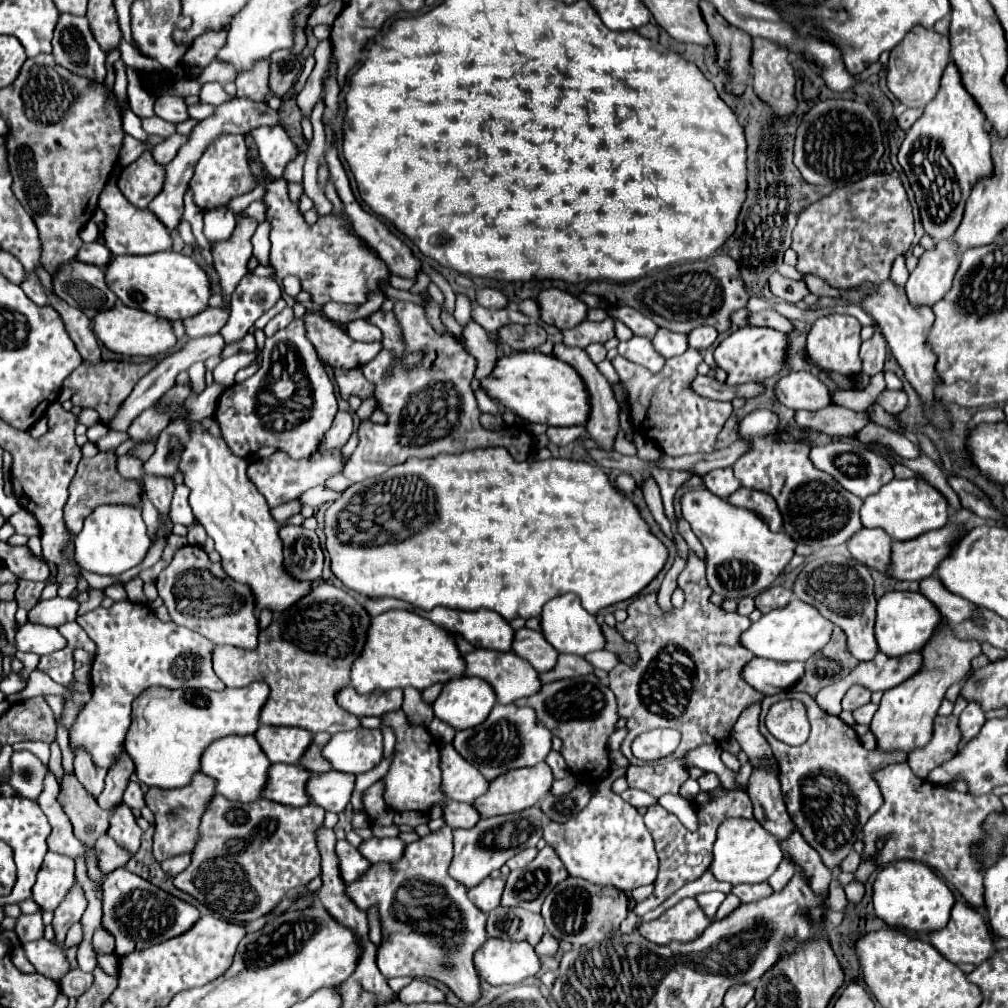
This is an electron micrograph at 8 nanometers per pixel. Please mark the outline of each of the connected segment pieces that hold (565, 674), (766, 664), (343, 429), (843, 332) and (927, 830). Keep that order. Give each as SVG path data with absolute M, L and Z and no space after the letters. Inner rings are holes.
M561 654L557 666L547 672L541 674L543 682L551 682L551 680L559 680L559 678L573 678L573 676L583 676L593 672L593 666L583 658L583 656L573 656L573 654Z
M753 658L745 670L743 678L761 694L779 694L793 686L803 676L803 662L771 662L767 658Z
M337 412L331 430L325 434L319 446L323 448L343 448L343 444L349 440L353 432L353 414L351 412Z
M827 314L823 318L817 318L807 334L807 354L823 370L833 370L845 376L855 376L861 370L859 330L861 330L861 324L857 322L857 318L847 316L847 314Z
M907 762L885 766L875 774L875 780L879 782L885 804L863 826L861 840L865 848L861 860L873 858L877 868L895 860L923 862L957 888L973 908L983 906L983 864L975 854L975 848L981 848L985 842L983 824L987 816L1005 812L999 796L973 796L947 790L917 778ZM877 838L885 838L883 850L875 848Z

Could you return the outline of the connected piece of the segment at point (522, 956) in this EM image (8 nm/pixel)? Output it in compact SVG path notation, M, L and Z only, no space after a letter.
M489 938L475 954L475 966L481 980L493 986L519 984L539 972L541 958L529 942Z

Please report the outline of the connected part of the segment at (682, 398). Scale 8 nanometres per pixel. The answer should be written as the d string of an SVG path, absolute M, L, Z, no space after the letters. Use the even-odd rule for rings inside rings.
M687 350L683 356L667 360L661 372L649 372L647 368L623 360L615 356L611 364L615 366L617 374L627 386L629 392L629 406L631 406L631 420L637 432L645 434L653 440L665 454L669 456L683 456L683 454L707 454L713 452L715 438L723 428L723 422L731 414L731 402L717 402L695 394L689 384L693 376L697 376L697 366L703 362L699 350Z

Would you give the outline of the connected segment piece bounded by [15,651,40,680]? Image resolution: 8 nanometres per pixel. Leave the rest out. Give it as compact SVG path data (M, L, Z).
M17 651L15 657L23 663L22 668L18 674L25 680L29 679L29 675L34 671L39 663L40 656L33 653L25 653Z

